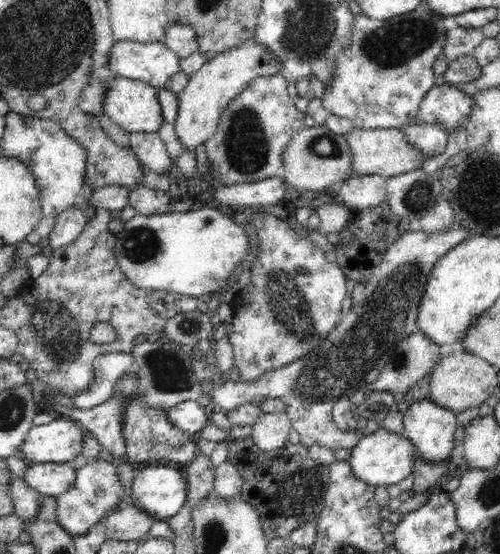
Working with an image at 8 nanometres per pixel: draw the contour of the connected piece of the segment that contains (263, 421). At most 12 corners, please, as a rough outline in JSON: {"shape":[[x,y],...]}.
{"shape":[[283,413],[262,414],[250,435],[259,449],[281,447],[292,420]]}

